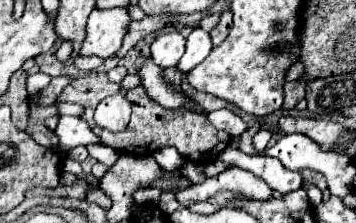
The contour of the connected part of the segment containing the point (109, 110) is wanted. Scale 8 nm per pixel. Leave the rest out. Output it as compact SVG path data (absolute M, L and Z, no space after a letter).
M114 94L104 98L94 114L94 120L98 126L110 130L110 132L120 132L126 128L128 120L130 120L130 104L122 94Z

